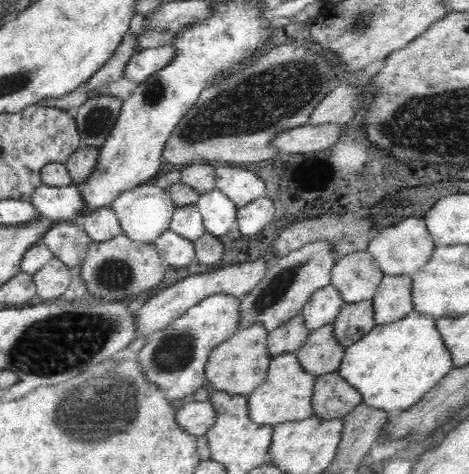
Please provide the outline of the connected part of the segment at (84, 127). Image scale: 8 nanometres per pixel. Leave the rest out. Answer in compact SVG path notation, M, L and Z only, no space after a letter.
M108 93L92 94L82 107L73 111L83 144L100 150L111 133L123 101Z

